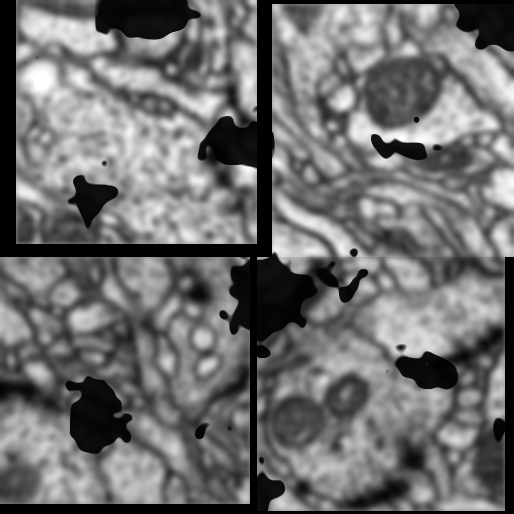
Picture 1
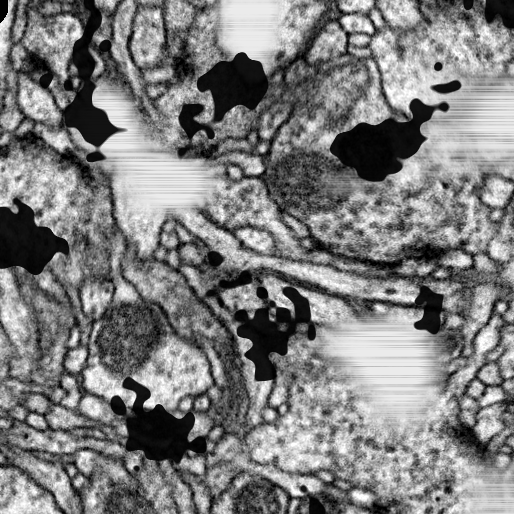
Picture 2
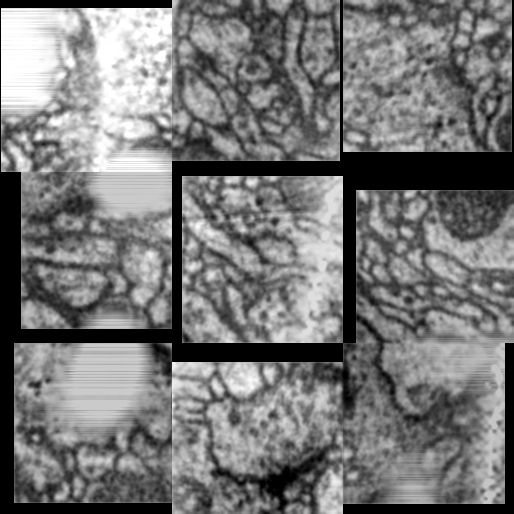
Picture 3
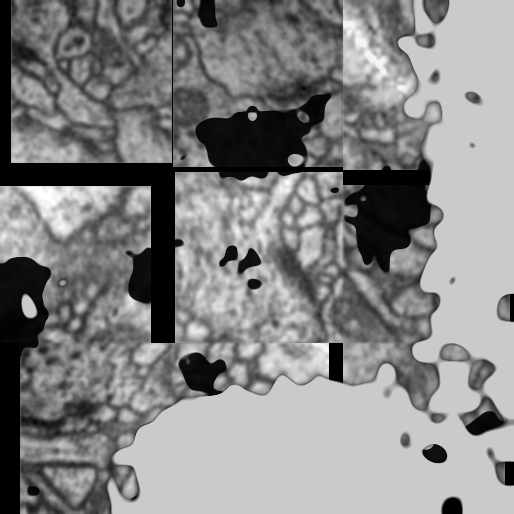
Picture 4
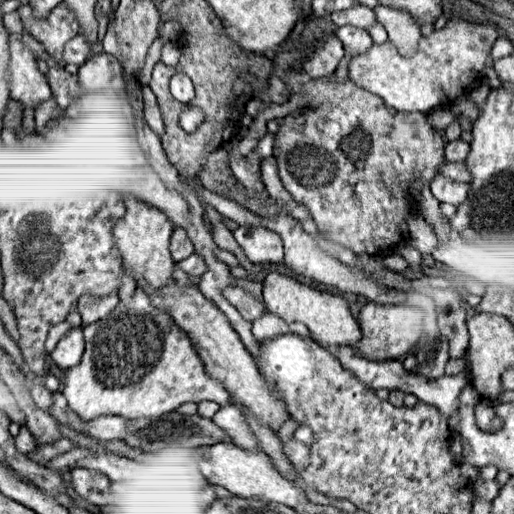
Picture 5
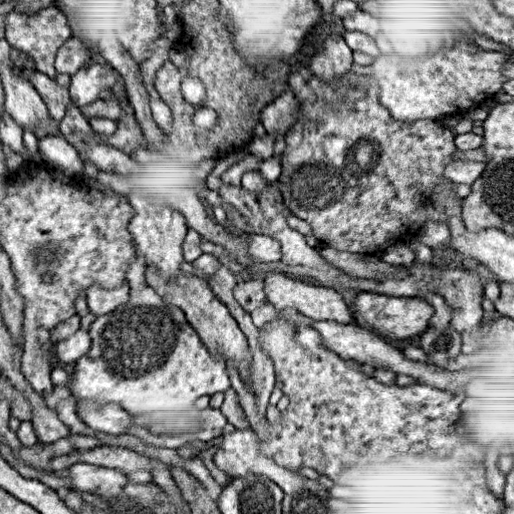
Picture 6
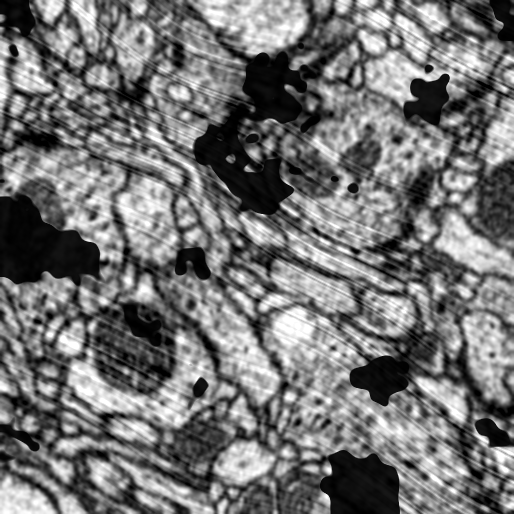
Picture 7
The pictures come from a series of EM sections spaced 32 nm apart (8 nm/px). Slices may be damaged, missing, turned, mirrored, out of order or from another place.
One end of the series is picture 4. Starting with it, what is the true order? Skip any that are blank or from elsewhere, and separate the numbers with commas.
4, 2, 3, 6, 1, 5, 7

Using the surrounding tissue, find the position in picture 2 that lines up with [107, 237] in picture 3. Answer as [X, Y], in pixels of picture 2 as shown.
[449, 281]

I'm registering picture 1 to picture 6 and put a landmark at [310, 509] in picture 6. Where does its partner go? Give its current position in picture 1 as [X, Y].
[78, 232]

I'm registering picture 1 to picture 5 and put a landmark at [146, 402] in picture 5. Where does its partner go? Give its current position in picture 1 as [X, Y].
[427, 137]

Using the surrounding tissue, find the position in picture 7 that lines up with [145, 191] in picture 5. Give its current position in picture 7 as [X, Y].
[144, 160]

